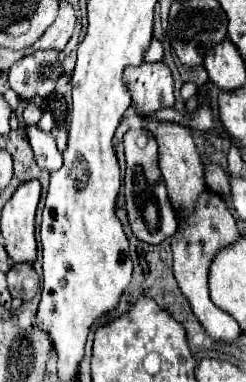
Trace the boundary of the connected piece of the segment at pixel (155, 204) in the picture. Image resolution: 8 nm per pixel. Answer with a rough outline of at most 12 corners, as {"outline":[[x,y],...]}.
{"outline":[[128,130],[126,210],[132,234],[160,244],[178,228],[158,146]]}

